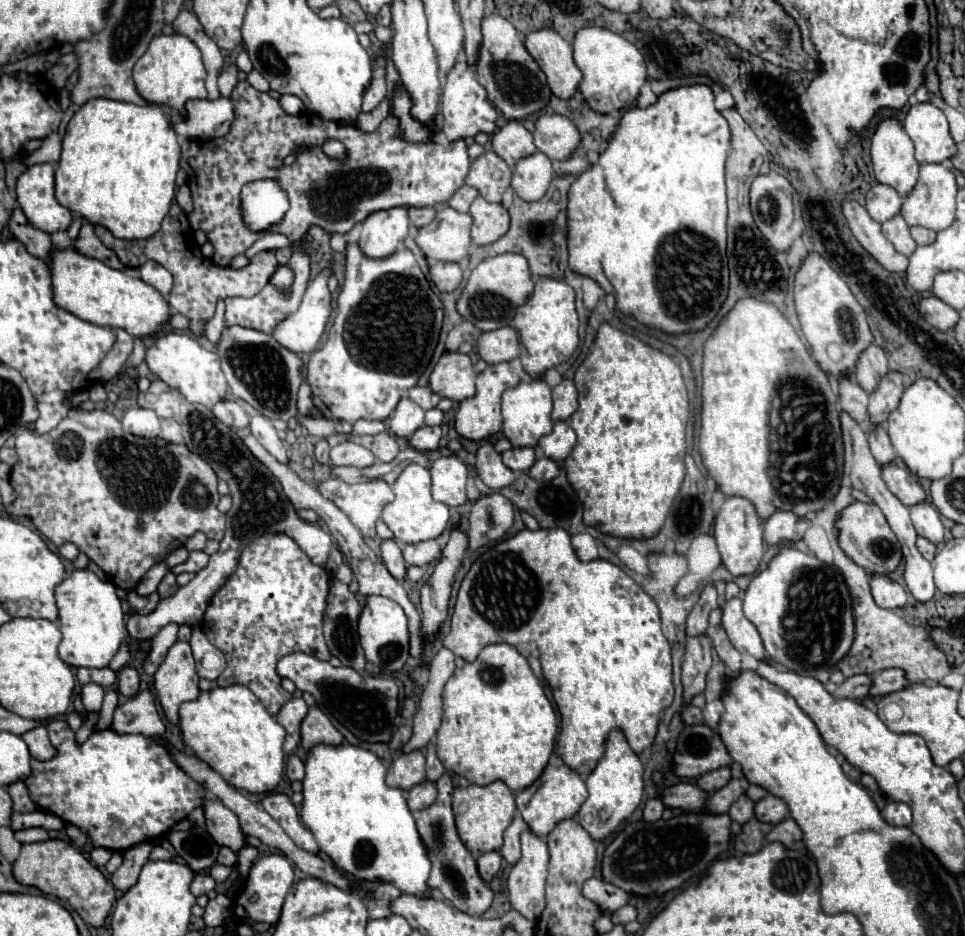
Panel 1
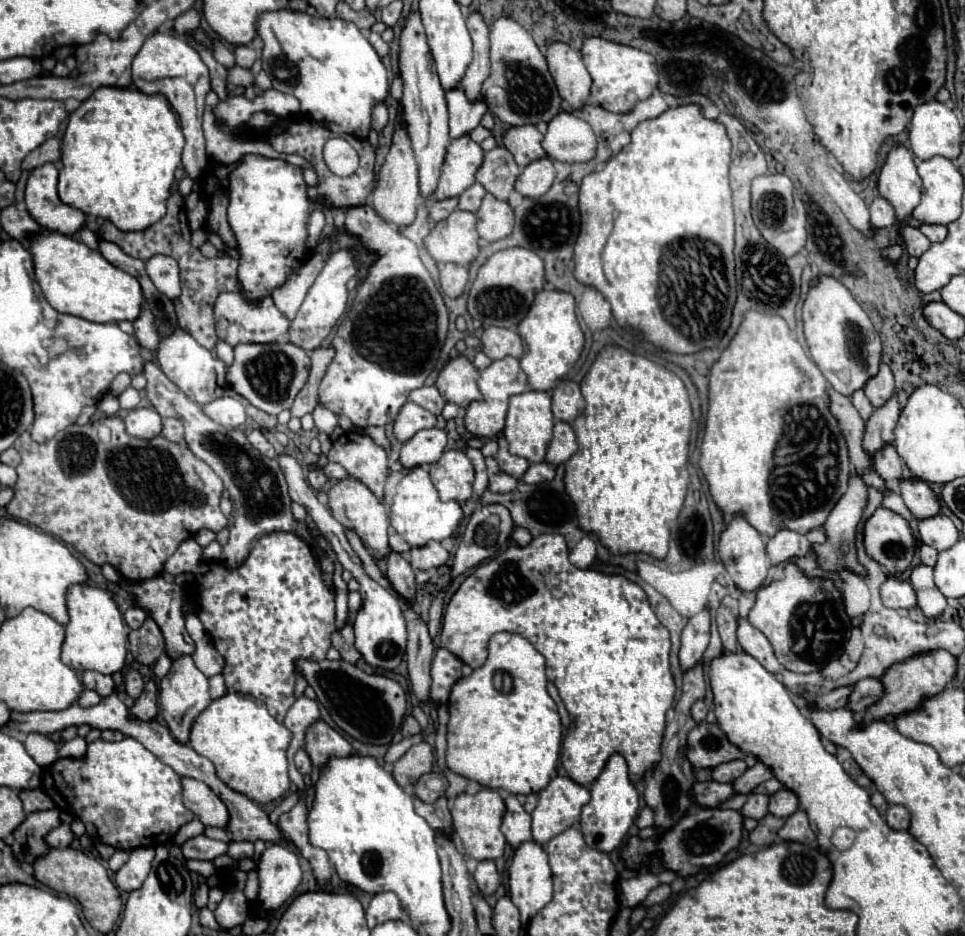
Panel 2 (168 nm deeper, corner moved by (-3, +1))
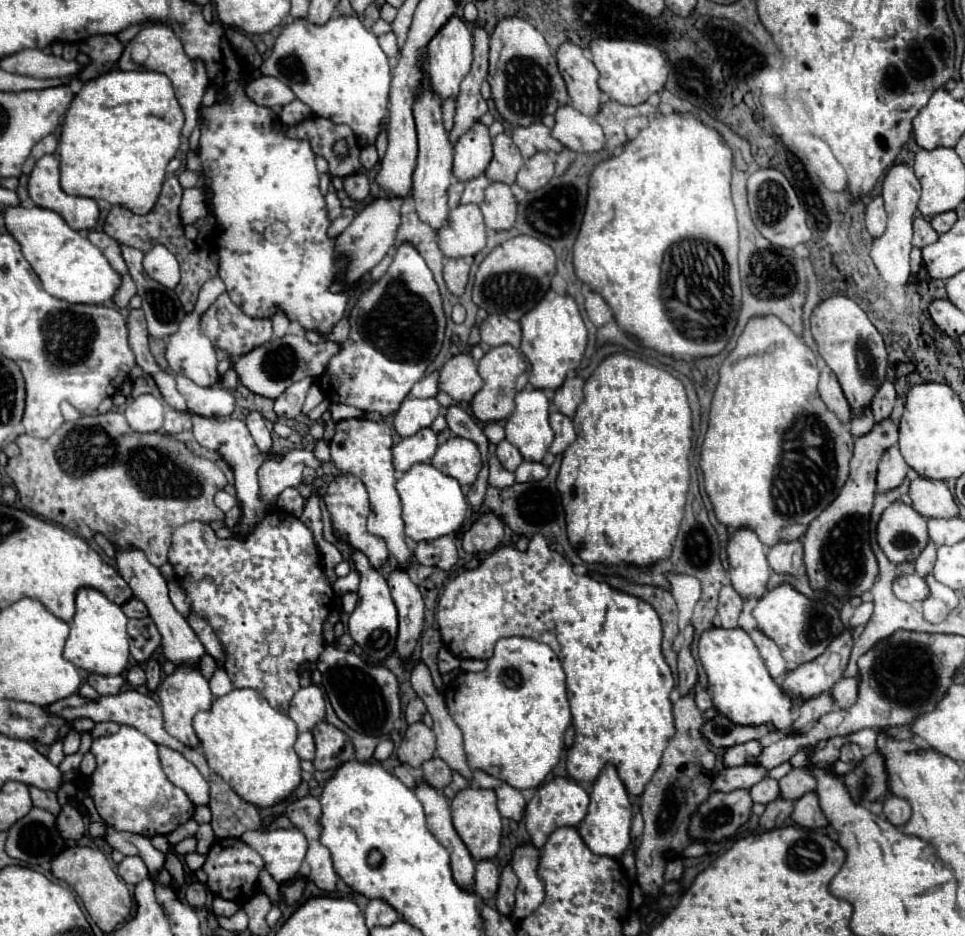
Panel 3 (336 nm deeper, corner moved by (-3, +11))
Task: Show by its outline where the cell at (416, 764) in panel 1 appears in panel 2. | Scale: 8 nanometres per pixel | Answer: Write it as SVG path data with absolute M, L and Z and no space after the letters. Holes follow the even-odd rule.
M422 741L418 745L412 745L408 753L394 763L392 775L400 787L408 787L414 785L422 775L430 773L432 765L434 765L432 747L426 741Z

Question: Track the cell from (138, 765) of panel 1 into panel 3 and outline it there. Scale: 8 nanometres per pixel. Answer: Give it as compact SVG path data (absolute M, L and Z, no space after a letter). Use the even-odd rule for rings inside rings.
M122 725L116 735L98 737L92 741L92 753L98 761L92 773L88 795L94 799L98 815L114 829L132 831L146 837L170 835L178 825L194 815L194 805L188 795L172 785L162 771L156 743L130 725Z

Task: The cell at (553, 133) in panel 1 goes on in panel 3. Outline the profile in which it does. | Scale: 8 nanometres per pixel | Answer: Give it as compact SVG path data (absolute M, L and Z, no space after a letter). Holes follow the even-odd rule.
M572 105L560 107L554 117L556 117L556 125L552 129L552 135L566 149L578 153L596 153L606 147L604 131L594 117L580 113Z

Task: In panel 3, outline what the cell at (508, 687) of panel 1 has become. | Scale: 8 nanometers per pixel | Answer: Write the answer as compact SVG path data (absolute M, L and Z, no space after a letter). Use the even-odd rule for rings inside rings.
M508 637L500 639L488 667L480 673L460 673L444 691L450 717L464 735L464 749L470 769L482 769L488 775L506 781L514 789L536 789L560 761L564 749L564 733L572 723L570 703L566 695L566 675L556 653L534 639Z

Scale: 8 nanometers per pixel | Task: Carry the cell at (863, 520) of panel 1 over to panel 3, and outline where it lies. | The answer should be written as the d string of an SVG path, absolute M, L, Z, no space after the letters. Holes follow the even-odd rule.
M896 501L878 523L878 545L892 563L914 561L928 543L928 525L914 507Z

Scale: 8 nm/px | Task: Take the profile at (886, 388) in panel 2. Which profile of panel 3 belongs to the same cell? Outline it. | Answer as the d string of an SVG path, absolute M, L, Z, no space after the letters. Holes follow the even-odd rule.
M886 381L886 383L878 389L878 393L876 393L876 397L874 397L872 405L870 405L874 419L876 419L878 423L884 421L884 419L888 419L890 413L892 413L892 409L894 409L894 403L896 403L894 385L892 385L890 381Z

